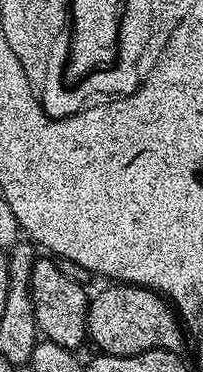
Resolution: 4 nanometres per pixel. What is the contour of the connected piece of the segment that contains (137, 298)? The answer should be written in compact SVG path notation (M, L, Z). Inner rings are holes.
M113 282L96 297L89 301L87 314L87 336L93 344L106 356L138 356L144 352L151 352L154 348L164 348L166 352L180 353L181 343L187 340L183 325L174 309L156 292L148 288L139 288L136 284L122 284Z

